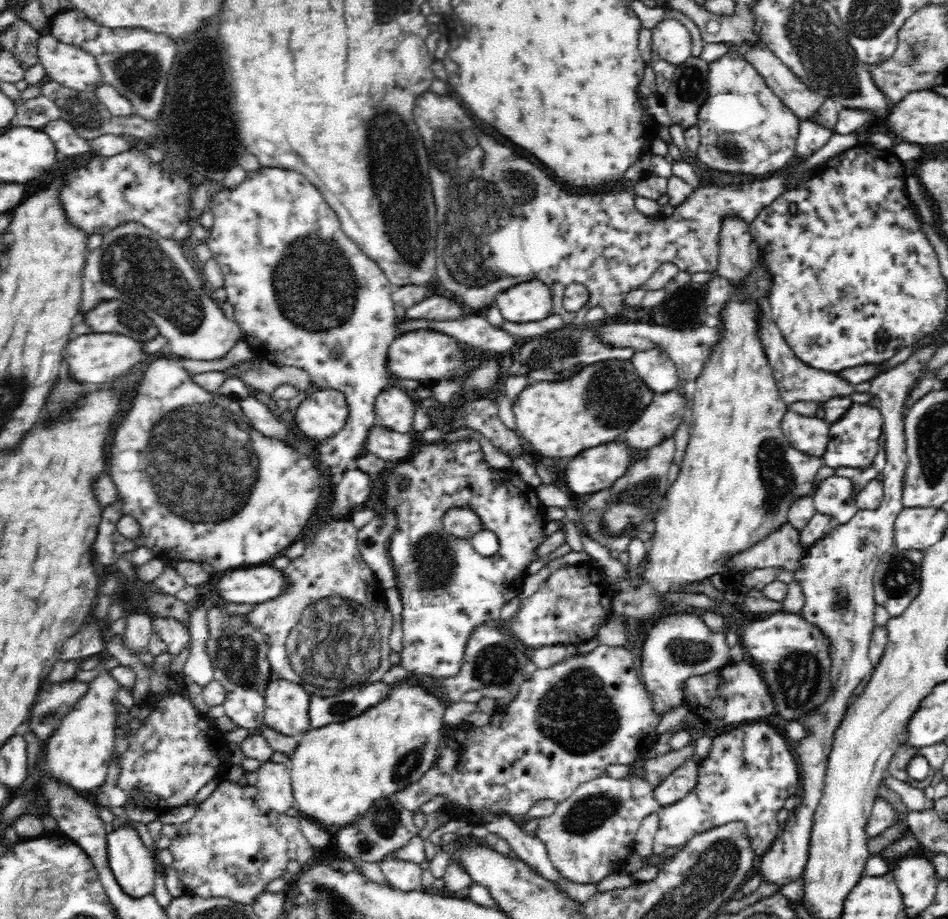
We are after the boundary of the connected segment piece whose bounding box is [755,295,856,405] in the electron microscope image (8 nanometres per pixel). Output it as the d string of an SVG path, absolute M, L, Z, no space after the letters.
M760 295L757 302L757 313L755 314L755 329L758 333L758 341L762 347L763 354L766 355L767 363L771 368L771 376L775 380L780 396L787 404L802 401L823 404L834 398L848 398L856 392L855 384L850 383L846 377L841 377L836 373L820 371L816 368L808 367L795 354L786 343L784 336L776 326L770 312L769 300L767 296Z

